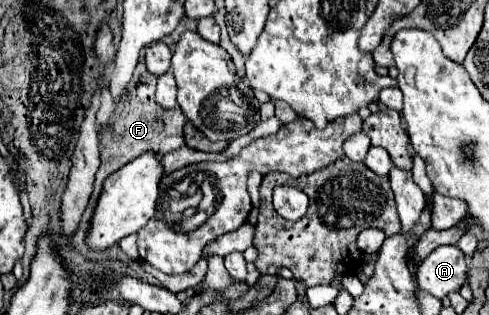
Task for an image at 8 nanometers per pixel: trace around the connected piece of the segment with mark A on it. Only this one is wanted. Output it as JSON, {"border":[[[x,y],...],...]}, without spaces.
{"border":[[[440,246],[416,270],[418,284],[436,298],[444,298],[450,292],[458,292],[468,280],[468,266],[458,246]]]}

